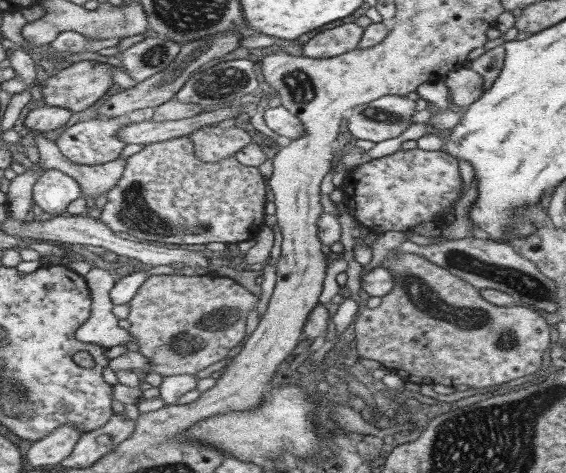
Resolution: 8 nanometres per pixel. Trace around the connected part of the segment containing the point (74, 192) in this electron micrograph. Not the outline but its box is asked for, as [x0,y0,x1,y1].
[33,168,84,215]

